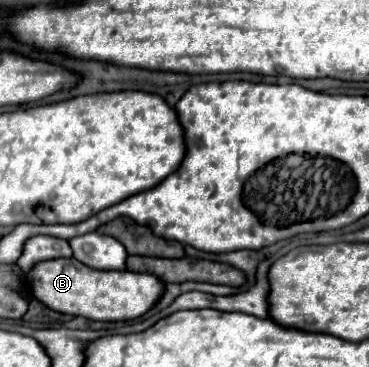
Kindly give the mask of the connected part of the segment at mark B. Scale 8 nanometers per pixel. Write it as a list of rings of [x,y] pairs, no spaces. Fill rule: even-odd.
[[[74,257],[52,259],[36,263],[28,273],[28,287],[34,299],[42,301],[46,307],[66,313],[82,315],[92,321],[130,321],[144,315],[164,293],[162,281],[154,275],[134,273],[134,271],[98,271],[82,265]]]

